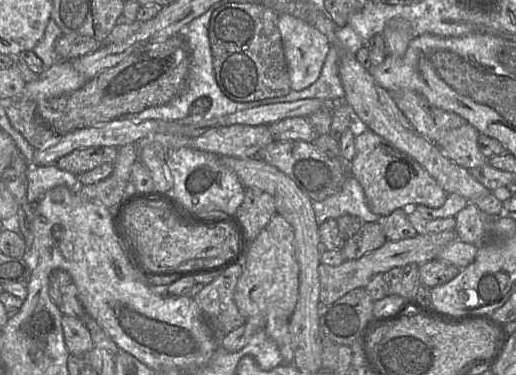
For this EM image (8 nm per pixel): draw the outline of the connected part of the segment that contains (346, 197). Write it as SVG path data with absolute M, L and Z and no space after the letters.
M352 175L340 191L322 201L313 201L312 206L318 226L329 218L337 219L345 214L359 217L364 222L377 222L380 218L369 209L364 190Z

